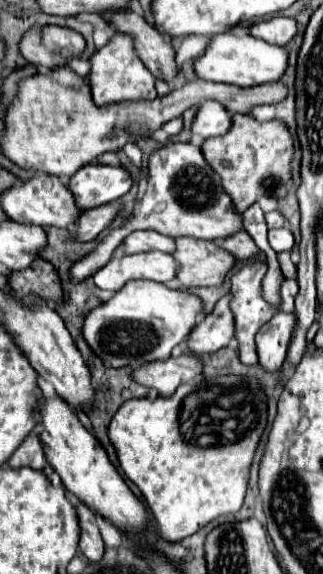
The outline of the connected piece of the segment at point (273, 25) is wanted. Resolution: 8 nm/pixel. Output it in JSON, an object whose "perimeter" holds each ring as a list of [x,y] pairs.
{"perimeter":[[[271,17],[265,21],[253,23],[247,31],[253,37],[259,37],[259,39],[265,39],[273,45],[283,47],[295,37],[297,25],[295,25],[295,19],[291,19],[291,17]]]}

